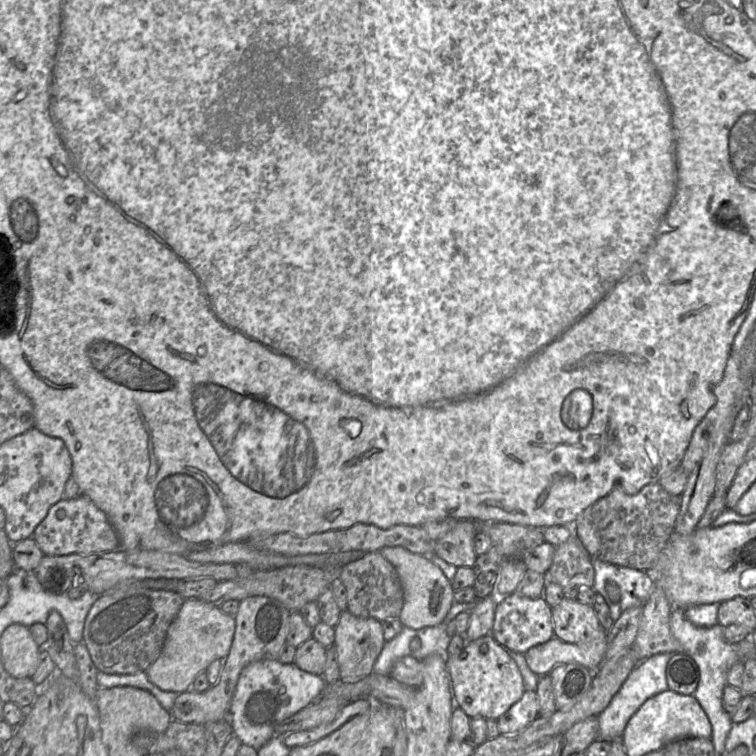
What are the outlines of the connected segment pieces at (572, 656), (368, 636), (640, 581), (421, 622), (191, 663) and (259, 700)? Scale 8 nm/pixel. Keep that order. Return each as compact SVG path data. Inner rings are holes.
M601 628L600 636L585 643L567 643L553 637L543 644L531 647L525 653L528 667L539 677L551 673L559 664L577 663L591 671L597 670L605 660L607 632Z
M342 610L334 630L333 646L337 652L340 679L345 682L357 682L373 673L374 665L386 642L382 622L374 618L360 618L348 610Z
M591 558L595 578L592 588L599 593L610 608L613 620L632 607L643 607L648 600L652 581L646 571L611 564L596 558ZM615 582L619 588L619 602L613 602L607 593L606 584Z
M388 546L379 551L396 569L404 593L404 604L398 619L403 626L422 629L441 623L454 603L451 581L430 559L401 546Z
M198 598L185 599L167 630L160 655L145 671L148 679L164 691L182 693L190 690L193 680L199 673L205 672L213 661L227 657L233 642L235 626L235 618L224 613L219 606Z
M262 659L248 664L241 672L225 721L232 727L232 735L239 738L242 744L259 750L275 736L275 728L284 720L309 706L324 690L326 682L321 675L301 670L295 663L284 664L279 659Z

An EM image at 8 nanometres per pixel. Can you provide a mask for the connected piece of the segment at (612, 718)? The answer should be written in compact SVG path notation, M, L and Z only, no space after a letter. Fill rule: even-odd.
M673 653L656 654L638 663L634 667L608 707L598 716L598 740L611 742L614 739L621 739L628 721L644 702L656 694L669 689L666 679L666 667L672 654Z

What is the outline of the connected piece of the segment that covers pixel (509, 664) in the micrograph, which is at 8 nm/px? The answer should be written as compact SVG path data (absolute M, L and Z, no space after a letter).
M490 634L468 641L461 654L448 654L444 661L457 706L470 718L497 720L519 701L525 692L516 662Z

